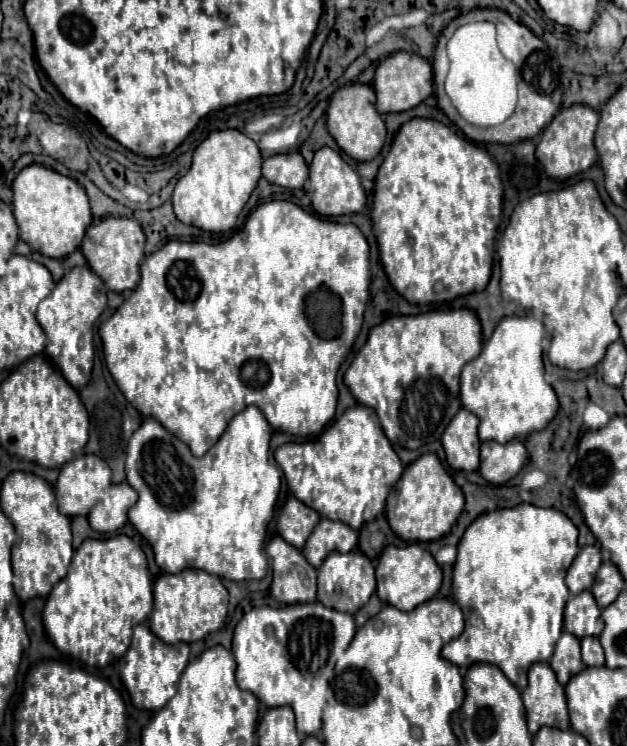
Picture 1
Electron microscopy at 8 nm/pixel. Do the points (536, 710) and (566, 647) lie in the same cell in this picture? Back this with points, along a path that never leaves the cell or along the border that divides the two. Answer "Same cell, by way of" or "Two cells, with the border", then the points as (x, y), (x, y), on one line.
Two cells, with the border (548, 661), (550, 667), (553, 669), (554, 675), (557, 677), (558, 683), (564, 685)

